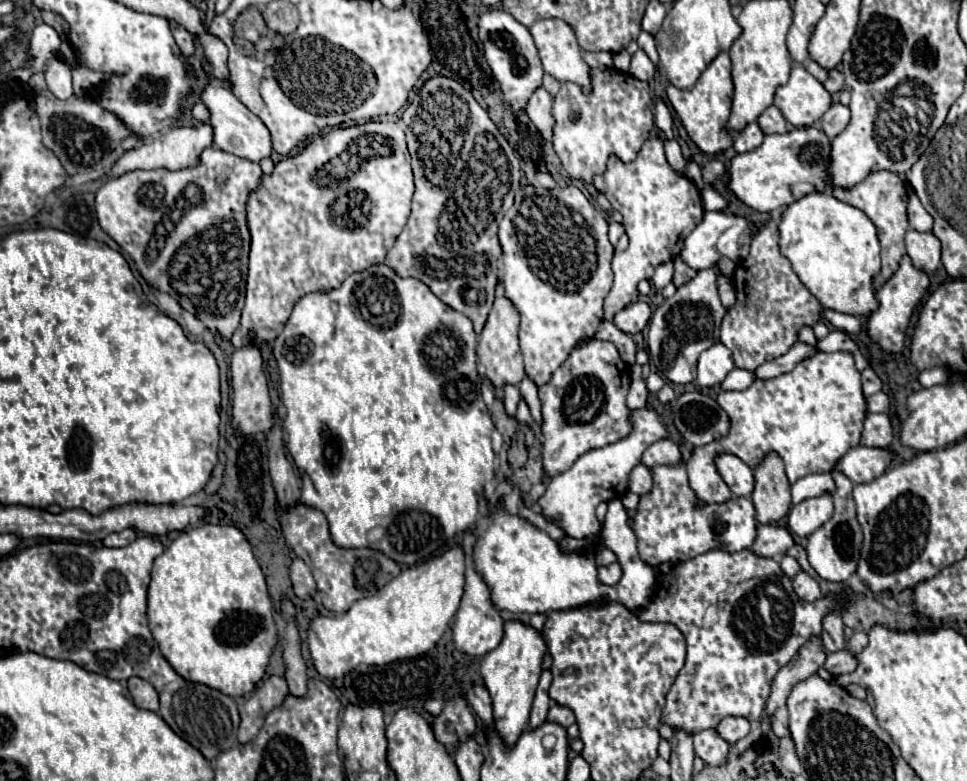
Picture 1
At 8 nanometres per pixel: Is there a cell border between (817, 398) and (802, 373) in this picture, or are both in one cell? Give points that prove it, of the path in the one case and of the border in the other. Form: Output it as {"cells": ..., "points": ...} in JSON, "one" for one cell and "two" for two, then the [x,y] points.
{"cells":"one","points":[[815,400],[802,380]]}

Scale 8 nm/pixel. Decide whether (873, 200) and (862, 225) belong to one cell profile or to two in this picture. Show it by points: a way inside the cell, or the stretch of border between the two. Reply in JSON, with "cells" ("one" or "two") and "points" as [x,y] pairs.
{"cells":"two","points":[[832,193],[833,197],[836,197],[839,201],[843,201],[843,203],[863,211],[875,224],[880,243],[881,264],[881,272],[875,279]]}

